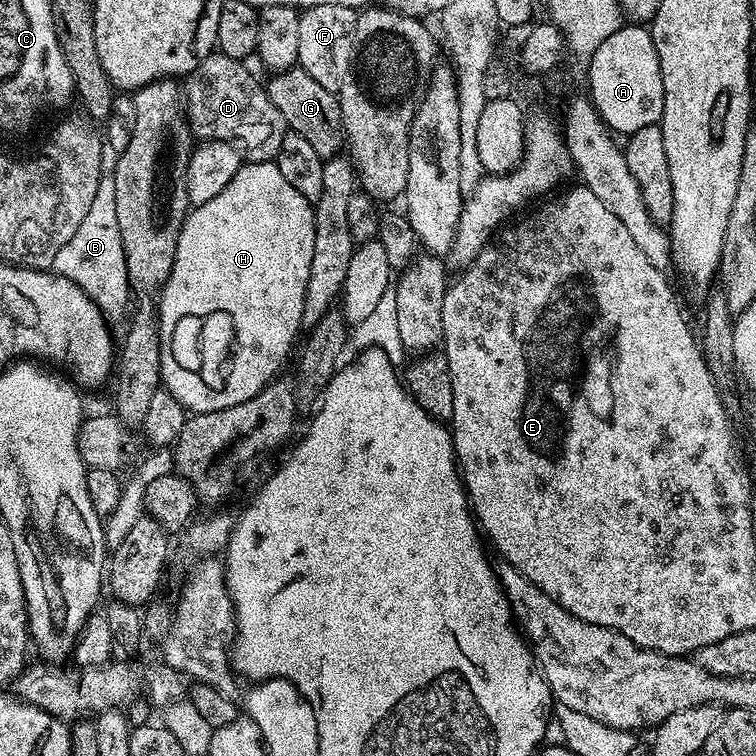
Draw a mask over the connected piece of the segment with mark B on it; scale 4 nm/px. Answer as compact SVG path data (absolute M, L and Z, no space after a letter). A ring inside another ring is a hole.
M101 175L98 194L94 194L94 203L91 204L86 218L82 218L78 231L70 237L70 242L66 242L62 250L58 250L51 267L57 276L64 276L79 286L99 306L105 320L115 322L125 319L130 308L130 289L111 175Z

